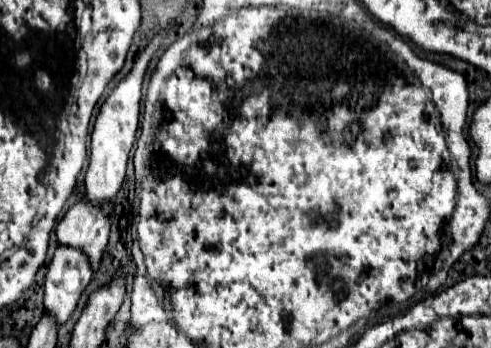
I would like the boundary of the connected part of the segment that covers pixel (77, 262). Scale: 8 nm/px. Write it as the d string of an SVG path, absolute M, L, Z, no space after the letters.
M57 247L45 275L45 309L55 315L59 325L71 317L91 275L91 263L87 263L83 251L75 251L75 247Z

